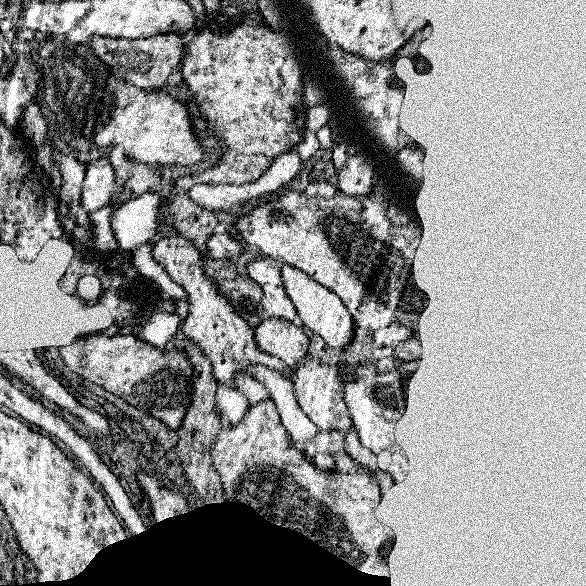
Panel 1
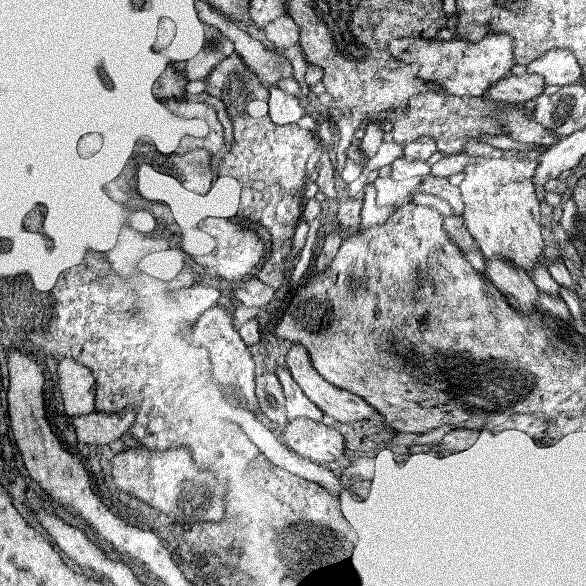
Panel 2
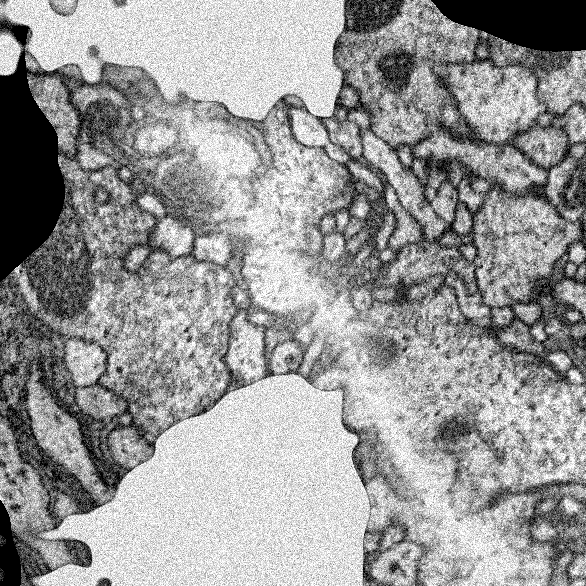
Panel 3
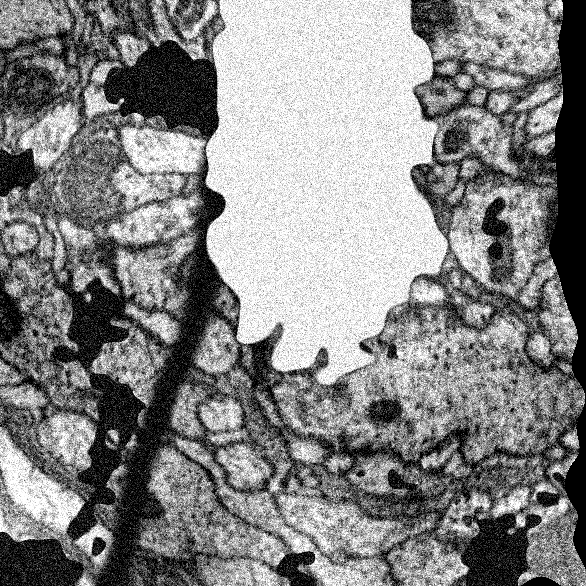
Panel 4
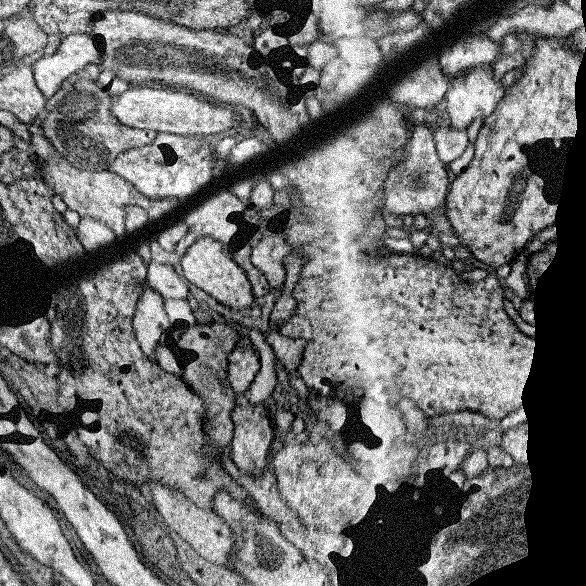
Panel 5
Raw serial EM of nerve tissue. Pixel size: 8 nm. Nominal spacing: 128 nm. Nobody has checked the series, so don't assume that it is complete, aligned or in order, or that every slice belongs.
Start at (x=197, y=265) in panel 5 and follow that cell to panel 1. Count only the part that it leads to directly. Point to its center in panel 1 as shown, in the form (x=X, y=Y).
(x=322, y=311)

